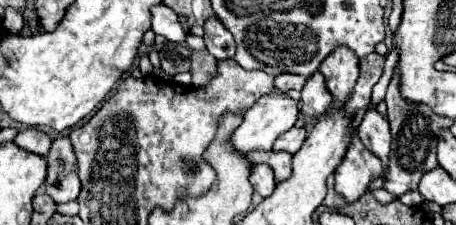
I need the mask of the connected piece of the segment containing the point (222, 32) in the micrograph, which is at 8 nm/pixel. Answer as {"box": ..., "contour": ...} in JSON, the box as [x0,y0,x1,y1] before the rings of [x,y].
{"box":[204,16,236,60],"contour":[[[212,16],[204,22],[204,42],[208,52],[216,58],[216,60],[226,60],[232,58],[236,52],[236,44],[232,34],[224,28],[224,24]]]}

